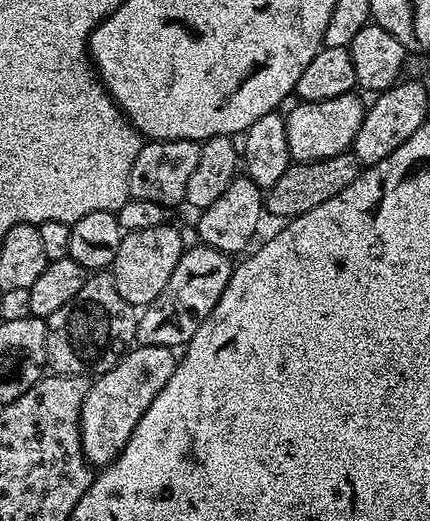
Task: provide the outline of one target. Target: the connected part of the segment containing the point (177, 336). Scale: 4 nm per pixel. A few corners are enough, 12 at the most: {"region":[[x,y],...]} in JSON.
{"region":[[186,247],[137,317],[138,345],[188,344],[235,267]]}

